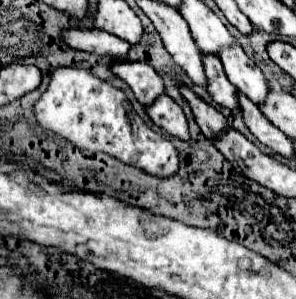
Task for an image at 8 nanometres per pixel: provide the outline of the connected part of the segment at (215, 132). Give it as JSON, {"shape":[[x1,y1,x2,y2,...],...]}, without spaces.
{"shape":[[181,86,181,96,189,102,195,122,199,124,201,132,211,140,215,136,219,136,219,132,223,132,227,128,227,120,221,112,217,112,213,106,209,106,207,102,203,102,193,90,189,90,187,86]]}

